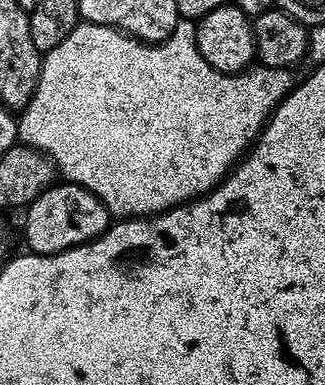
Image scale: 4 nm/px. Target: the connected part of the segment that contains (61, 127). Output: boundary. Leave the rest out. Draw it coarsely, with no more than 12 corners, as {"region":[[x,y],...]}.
{"region":[[78,22],[17,137],[110,216],[221,184],[294,72]]}

